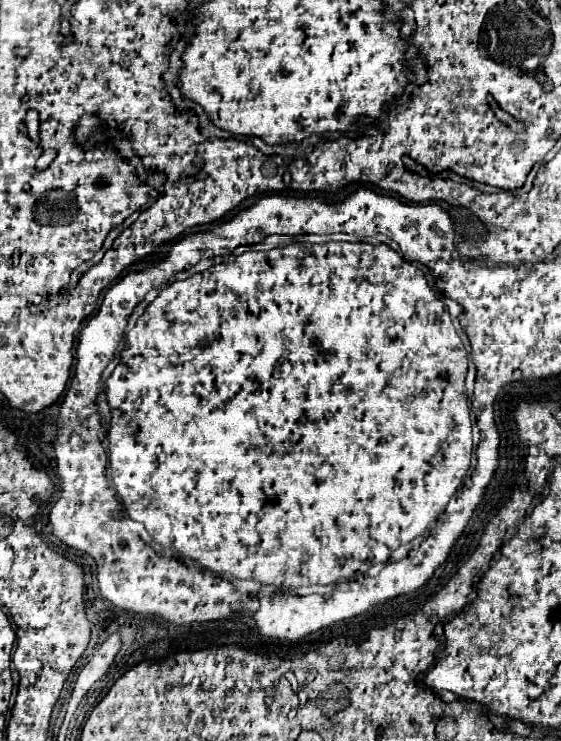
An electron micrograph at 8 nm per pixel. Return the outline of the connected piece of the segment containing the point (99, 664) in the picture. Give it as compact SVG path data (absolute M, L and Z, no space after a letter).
M112 634L112 636L106 638L106 642L100 646L100 650L82 666L62 724L71 721L82 698L86 696L86 692L88 692L88 690L94 686L94 682L100 680L100 678L108 672L108 668L112 666L114 656L118 654L118 650L120 650L120 636L118 636L118 634Z

